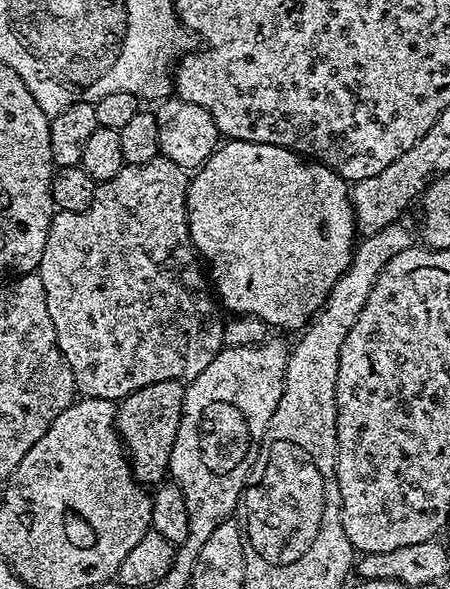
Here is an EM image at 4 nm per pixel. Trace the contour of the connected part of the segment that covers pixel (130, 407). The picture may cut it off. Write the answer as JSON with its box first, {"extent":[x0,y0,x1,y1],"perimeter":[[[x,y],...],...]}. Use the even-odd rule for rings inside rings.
{"extent":[118,380,184,484],"perimeter":[[[161,380],[161,384],[149,384],[118,403],[119,437],[123,439],[125,453],[131,463],[131,473],[140,484],[159,484],[168,477],[173,440],[177,440],[177,428],[181,424],[184,389],[183,382]]]}

